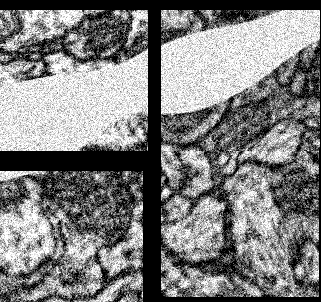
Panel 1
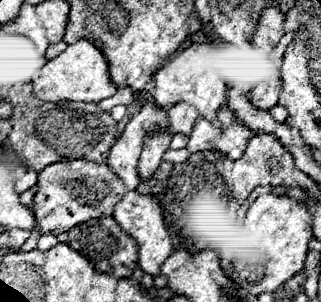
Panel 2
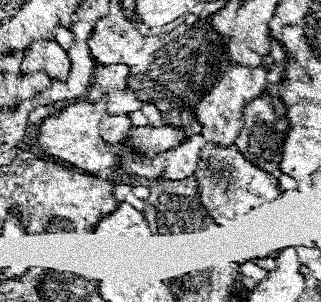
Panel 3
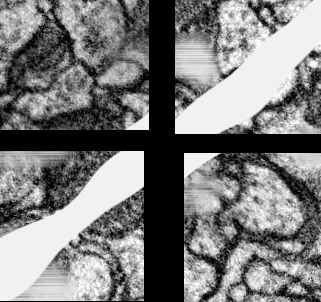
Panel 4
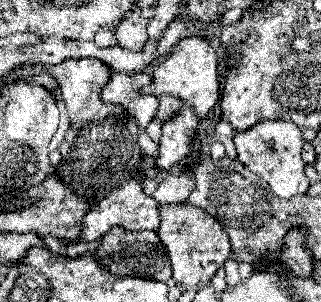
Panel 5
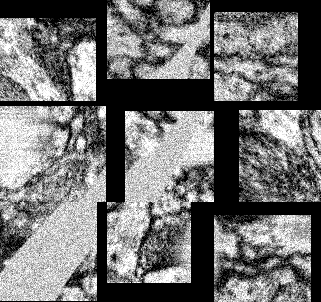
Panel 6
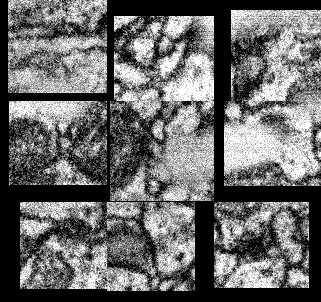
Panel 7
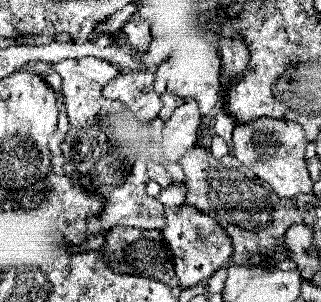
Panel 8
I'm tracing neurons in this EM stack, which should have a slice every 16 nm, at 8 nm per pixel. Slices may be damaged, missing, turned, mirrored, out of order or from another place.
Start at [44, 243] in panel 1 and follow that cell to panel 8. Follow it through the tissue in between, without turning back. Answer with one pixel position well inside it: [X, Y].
[15, 144]

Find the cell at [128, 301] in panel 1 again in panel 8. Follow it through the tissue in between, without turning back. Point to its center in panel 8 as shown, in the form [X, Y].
[138, 30]

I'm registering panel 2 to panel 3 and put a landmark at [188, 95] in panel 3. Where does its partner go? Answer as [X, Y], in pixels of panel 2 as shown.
[171, 195]

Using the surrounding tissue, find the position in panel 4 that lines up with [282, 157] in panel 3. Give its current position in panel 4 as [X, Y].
[37, 30]

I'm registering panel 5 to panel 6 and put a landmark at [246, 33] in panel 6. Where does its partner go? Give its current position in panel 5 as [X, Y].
[60, 16]

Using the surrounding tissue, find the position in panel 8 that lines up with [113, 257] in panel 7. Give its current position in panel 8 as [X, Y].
[133, 268]

